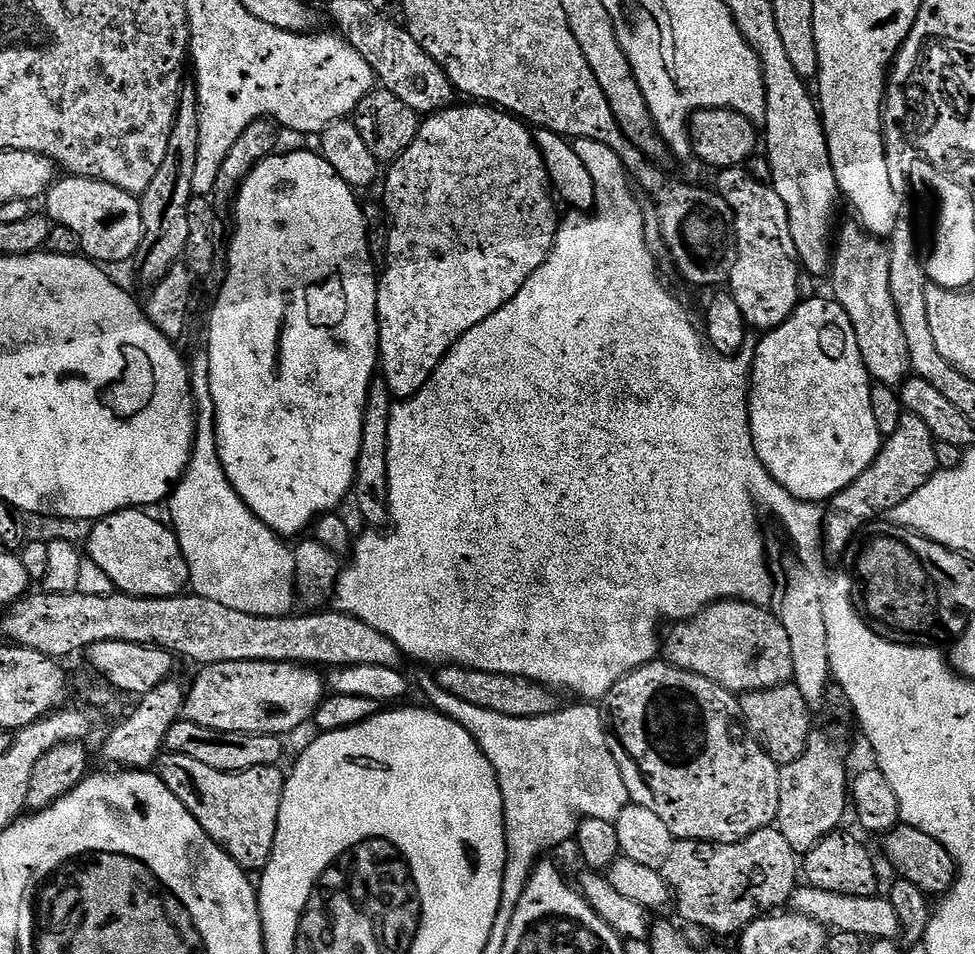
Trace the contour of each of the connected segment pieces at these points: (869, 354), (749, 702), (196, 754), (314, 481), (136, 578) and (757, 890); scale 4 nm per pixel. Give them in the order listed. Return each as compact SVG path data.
M851 222L839 229L834 240L834 263L830 273L831 295L850 314L854 334L858 338L858 350L862 350L862 362L868 375L878 384L899 386L908 379L912 363L906 346L906 333L902 331L902 318L898 318L898 306L890 288L889 245L879 236L871 236L859 223Z
M789 682L771 688L746 692L739 697L739 715L744 716L747 731L755 736L756 741L764 748L764 753L778 766L794 762L808 749L808 738L813 735L813 709L808 707L806 698L802 698L802 690L796 688L795 683Z
M183 718L176 721L164 739L168 752L182 754L186 758L194 758L205 766L223 772L241 772L258 766L276 766L284 756L285 741L279 736L270 734L238 734L222 730L206 730L206 726L198 726Z
M312 150L312 152L284 152L284 153L283 153L283 152L284 152L284 151L281 151L281 152L280 152L280 153L279 153L279 154L273 154L273 155L271 155L271 156L268 156L268 157L267 157L267 158L265 158L265 160L264 160L264 161L263 161L263 162L262 162L262 163L261 163L261 164L259 164L259 165L258 165L258 166L254 166L254 170L253 170L253 171L252 171L252 173L250 173L250 175L248 175L248 176L247 176L247 178L246 178L246 179L244 179L244 180L243 180L243 181L242 181L242 183L241 183L241 184L240 184L240 191L239 191L239 192L237 192L237 193L236 193L236 195L235 195L235 197L234 197L234 205L235 205L235 204L236 204L236 229L234 229L234 230L233 230L233 232L232 232L232 241L230 241L230 242L229 242L229 244L228 244L228 273L226 273L226 274L225 274L225 276L224 276L224 285L222 285L222 286L221 286L221 288L220 288L220 293L218 293L218 294L217 294L217 296L216 296L216 305L214 305L214 306L213 306L213 308L212 308L212 317L210 317L210 318L209 318L209 320L208 320L208 341L206 341L206 347L207 347L207 349L208 349L208 353L209 353L209 354L210 354L210 394L211 394L211 395L212 395L212 397L213 397L213 398L214 398L214 410L215 410L215 411L216 411L216 460L217 460L217 461L218 461L218 465L219 465L219 464L220 464L220 468L221 468L221 470L222 470L222 471L224 471L224 476L225 476L225 478L226 478L226 479L228 479L228 481L226 481L226 484L227 484L227 487L230 487L230 488L233 488L233 489L234 489L234 491L236 491L236 492L237 492L237 494L239 494L239 495L240 495L240 497L241 497L241 498L242 498L242 502L246 502L246 506L247 506L247 507L248 507L248 509L250 509L250 511L252 511L252 513L254 513L254 514L255 514L255 516L257 516L257 518L258 518L258 519L260 519L260 520L261 520L261 521L262 521L262 522L266 522L266 526L267 526L267 527L268 527L268 528L269 528L269 529L270 529L270 530L274 530L274 531L275 531L275 532L277 532L277 534L279 534L279 536L280 536L280 537L281 537L281 538L289 538L289 537L288 537L288 536L296 536L296 535L297 535L297 536L296 536L296 537L299 537L299 536L300 536L300 535L301 535L301 534L304 534L304 533L300 533L300 534L299 534L299 532L304 532L304 531L306 531L306 530L307 530L307 528L308 528L308 531L309 531L309 529L311 529L311 528L312 528L312 527L313 527L313 524L314 524L314 521L316 521L316 519L317 519L317 518L319 518L319 516L325 516L325 515L326 515L326 514L327 514L327 512L335 512L335 511L337 511L337 509L339 509L339 508L340 508L340 507L341 507L341 506L340 506L340 505L339 505L339 504L340 504L340 503L342 503L342 502L343 502L343 500L344 500L344 499L345 499L345 500L346 500L346 501L347 501L347 500L348 500L348 499L349 499L349 496L350 496L350 493L351 493L351 490L352 490L352 483L353 483L353 482L354 482L354 478L355 478L355 477L356 477L356 463L357 463L357 462L358 462L358 450L359 450L359 449L360 449L360 447L361 447L361 446L362 446L362 422L363 422L363 421L364 421L364 411L365 411L365 410L366 410L366 398L367 398L367 397L368 397L368 391L369 391L369 390L370 390L370 386L371 386L371 385L372 385L372 382L373 382L373 379L374 379L374 377L375 377L375 376L376 376L376 375L377 375L377 372L378 372L378 361L379 361L379 358L380 358L380 327L379 327L379 326L378 326L378 318L377 318L377 317L376 317L376 307L377 307L377 306L378 306L378 290L377 290L377 289L376 289L376 286L377 286L377 283L378 283L378 268L377 268L377 265L376 265L376 268L375 268L375 266L374 266L374 265L372 265L372 256L371 256L371 254L370 254L370 253L368 253L368 224L369 224L369 221L368 221L368 220L367 220L367 219L366 219L366 217L365 217L365 215L364 215L364 209L363 209L363 207L362 207L362 204L361 204L361 201L360 201L360 202L358 202L358 201L356 201L356 196L357 196L357 193L356 193L356 192L355 192L355 191L354 191L354 190L353 190L353 188L352 188L352 187L350 187L350 185L349 185L349 184L348 184L348 183L346 183L346 182L345 182L345 180L343 180L343 178L342 178L342 177L340 177L340 175L339 175L339 174L338 174L338 170L334 170L334 166L330 166L330 162L326 162L326 161L325 161L325 160L324 160L324 157L323 157L323 156L321 156L321 155L320 155L320 153L319 153L319 151L316 151L316 150Z
M124 508L104 516L91 525L87 559L93 560L110 578L113 589L128 596L166 598L179 596L189 587L188 563L180 549L175 531L167 523L155 520L151 511Z
M769 826L750 834L745 840L736 841L735 844L713 844L707 840L676 840L670 850L670 858L666 858L662 871L664 880L674 893L674 904L676 900L676 908L680 911L681 918L685 920L685 925L702 928L708 934L717 932L720 936L728 936L731 932L733 934L743 932L753 920L759 920L761 916L771 913L773 910L783 909L780 907L791 901L798 887L798 881L796 881L796 876L798 880L798 853L790 846L790 842L786 842L786 838L782 838L779 827Z

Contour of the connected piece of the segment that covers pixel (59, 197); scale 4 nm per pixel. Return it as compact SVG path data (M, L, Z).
M68 174L48 189L43 204L43 211L53 225L76 233L85 257L98 258L102 262L121 262L136 255L142 225L140 202L133 193L118 190L118 186L110 186L101 180Z

